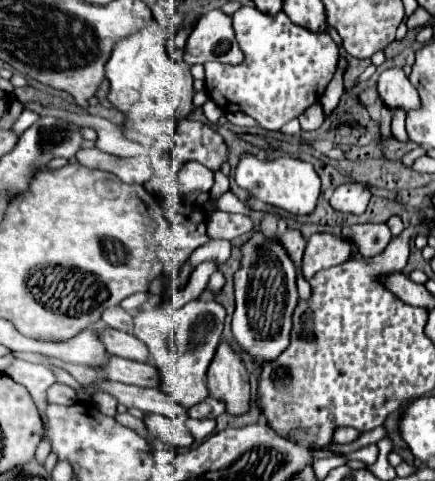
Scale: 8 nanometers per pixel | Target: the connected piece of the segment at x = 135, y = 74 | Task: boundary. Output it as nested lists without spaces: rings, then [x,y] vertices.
[[[151,18],[149,24],[125,38],[121,38],[105,64],[105,76],[111,82],[109,100],[115,108],[127,114],[127,122],[141,118],[171,118],[179,110],[185,72],[169,58],[167,40],[173,34]]]

